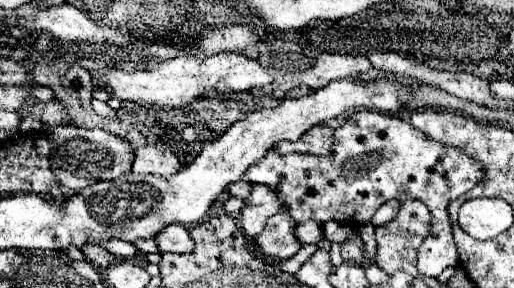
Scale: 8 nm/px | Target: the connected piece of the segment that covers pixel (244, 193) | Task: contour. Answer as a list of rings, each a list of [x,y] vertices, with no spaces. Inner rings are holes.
[[[236,181],[236,183],[232,183],[230,187],[228,187],[228,195],[232,195],[232,197],[240,197],[240,199],[248,199],[248,193],[250,193],[250,183],[246,183],[246,181]]]

